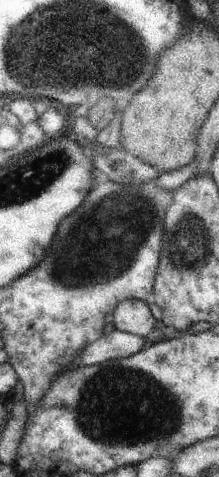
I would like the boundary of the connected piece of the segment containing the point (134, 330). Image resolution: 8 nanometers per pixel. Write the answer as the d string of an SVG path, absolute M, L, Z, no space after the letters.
M140 299L123 300L112 314L116 329L133 335L145 337L156 326L157 320L154 319L148 303Z

